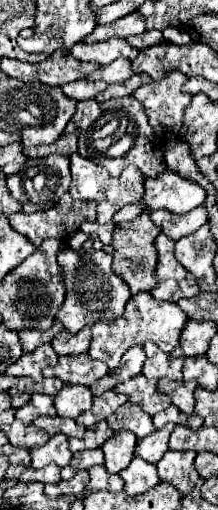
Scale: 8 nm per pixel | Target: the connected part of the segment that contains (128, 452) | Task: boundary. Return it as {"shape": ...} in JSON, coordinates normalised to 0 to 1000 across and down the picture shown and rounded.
{"shape":[[[532,845],[477,873],[468,884],[486,892],[486,924],[495,927],[550,927],[578,920],[615,896],[633,857],[606,845]]]}

